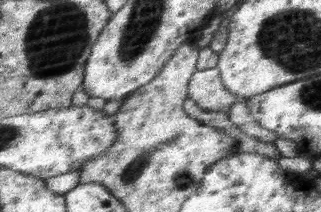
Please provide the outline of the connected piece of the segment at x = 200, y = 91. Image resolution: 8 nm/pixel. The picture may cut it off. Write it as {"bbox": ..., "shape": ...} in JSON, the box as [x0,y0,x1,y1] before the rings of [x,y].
{"bbox":[187,67,239,113],"shape":[[[217,67],[197,70],[191,78],[187,96],[205,110],[226,113],[239,101],[237,95],[223,85],[221,71]]]}

